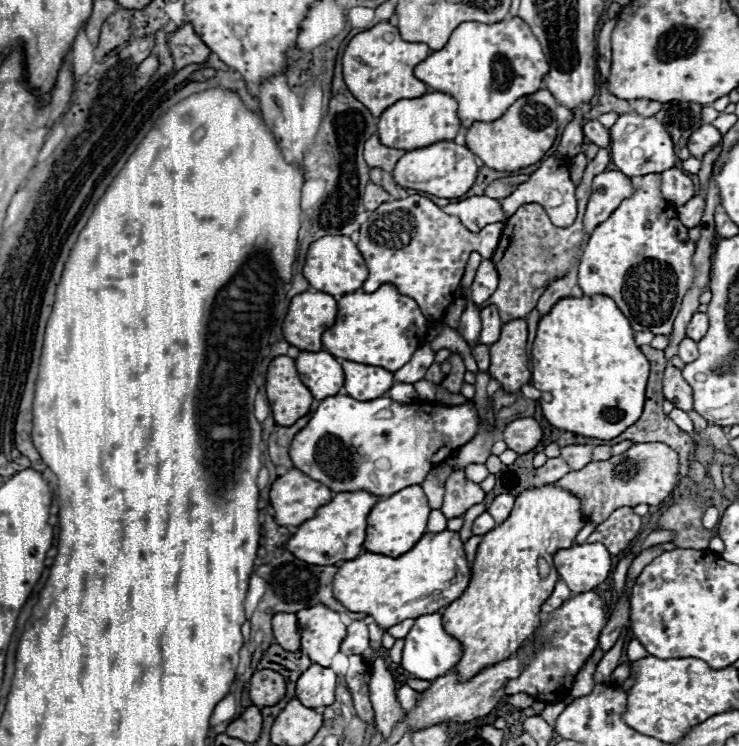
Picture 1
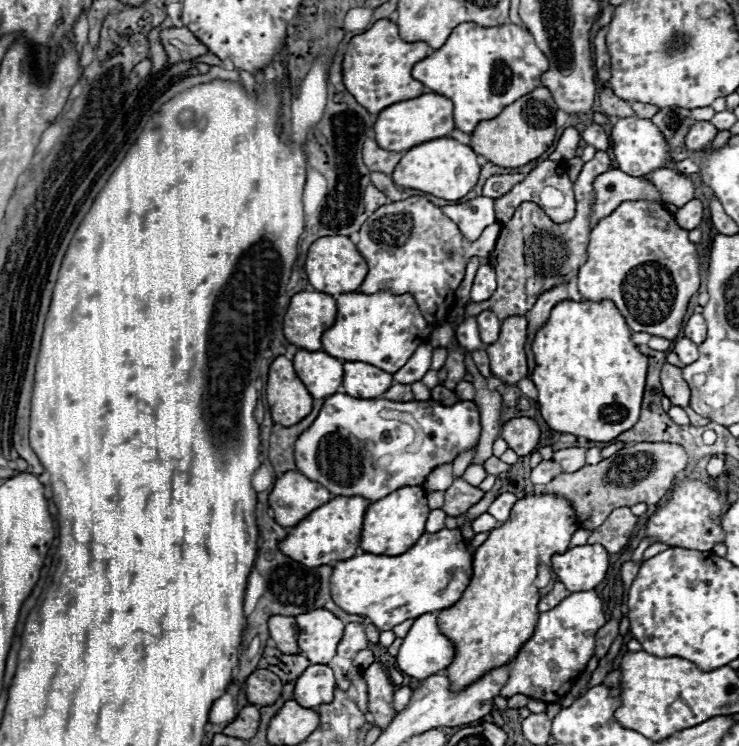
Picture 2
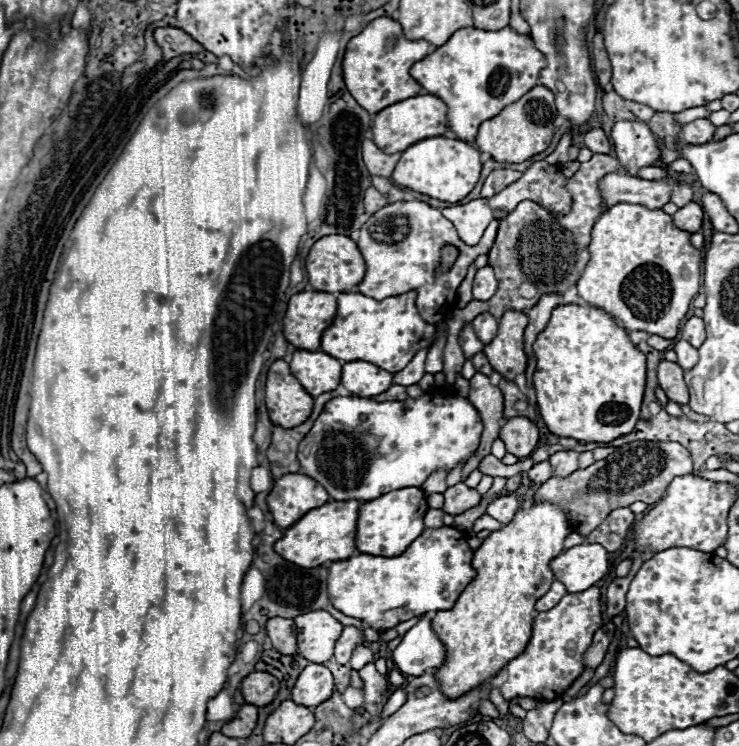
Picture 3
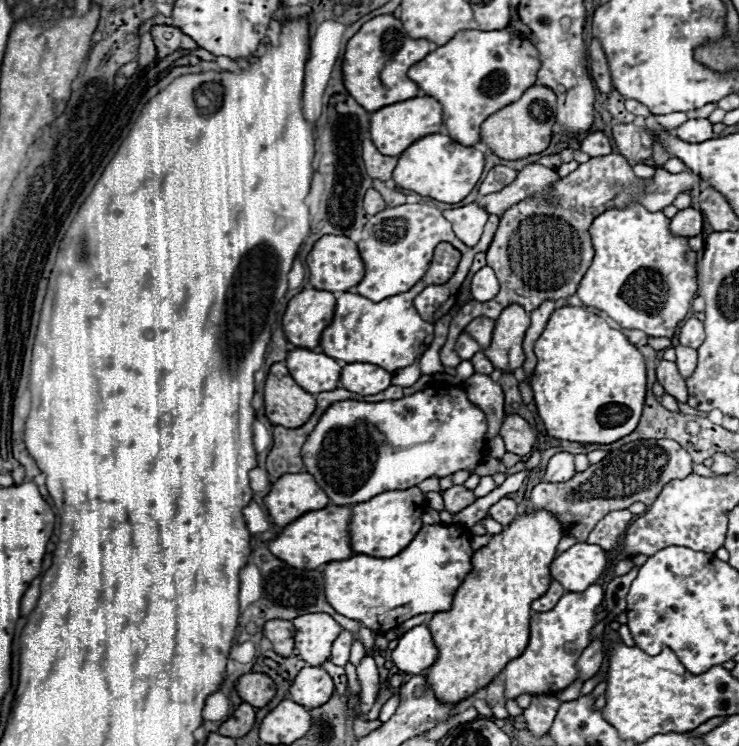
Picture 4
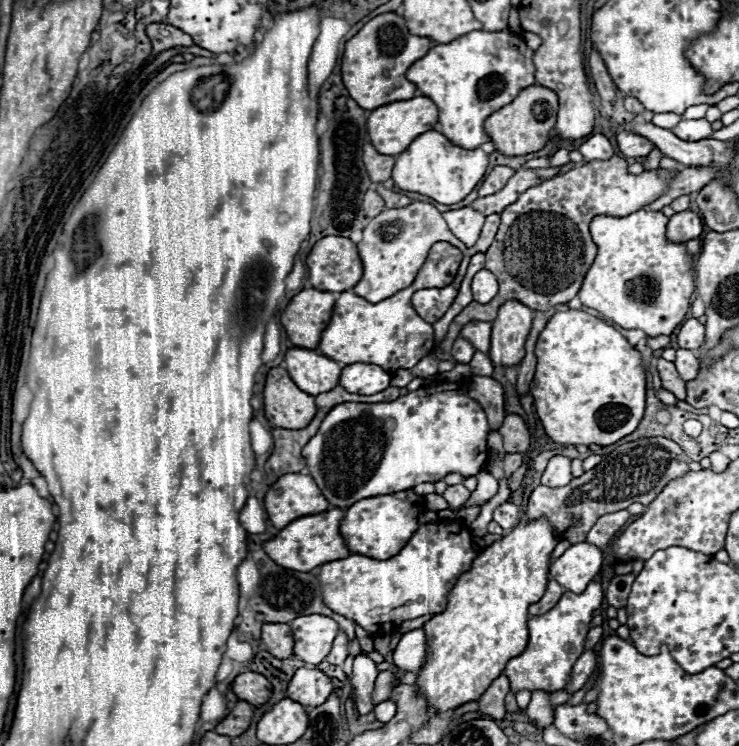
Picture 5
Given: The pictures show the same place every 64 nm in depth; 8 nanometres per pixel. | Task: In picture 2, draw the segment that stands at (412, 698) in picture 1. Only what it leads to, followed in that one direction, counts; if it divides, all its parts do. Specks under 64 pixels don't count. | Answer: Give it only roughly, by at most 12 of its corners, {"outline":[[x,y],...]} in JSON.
{"outline":[[410,688],[394,692],[394,710],[404,710],[410,702]]}

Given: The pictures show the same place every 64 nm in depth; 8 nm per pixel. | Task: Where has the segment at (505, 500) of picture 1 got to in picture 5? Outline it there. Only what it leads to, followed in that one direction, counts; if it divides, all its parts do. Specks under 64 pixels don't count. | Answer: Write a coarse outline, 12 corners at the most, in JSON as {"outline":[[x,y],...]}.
{"outline":[[504,502],[494,522],[510,532],[520,522],[520,506]]}

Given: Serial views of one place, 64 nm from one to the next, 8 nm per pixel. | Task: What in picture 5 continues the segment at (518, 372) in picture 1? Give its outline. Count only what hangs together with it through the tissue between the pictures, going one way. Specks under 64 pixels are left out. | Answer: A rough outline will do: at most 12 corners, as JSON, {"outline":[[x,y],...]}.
{"outline":[[518,300],[492,322],[494,364],[522,362],[534,310]]}

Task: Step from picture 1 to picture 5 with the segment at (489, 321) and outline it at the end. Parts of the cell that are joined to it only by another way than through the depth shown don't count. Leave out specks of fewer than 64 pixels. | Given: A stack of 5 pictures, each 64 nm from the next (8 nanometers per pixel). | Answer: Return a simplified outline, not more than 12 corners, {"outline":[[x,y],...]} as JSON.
{"outline":[[472,320],[460,330],[476,350],[490,350],[490,322]]}

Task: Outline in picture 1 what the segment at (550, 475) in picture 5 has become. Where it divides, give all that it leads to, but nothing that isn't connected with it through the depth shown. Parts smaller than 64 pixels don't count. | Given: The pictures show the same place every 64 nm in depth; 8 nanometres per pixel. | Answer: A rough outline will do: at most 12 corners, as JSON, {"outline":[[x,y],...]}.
{"outline":[[588,444],[564,446],[560,458],[570,470],[580,470],[592,460]]}

